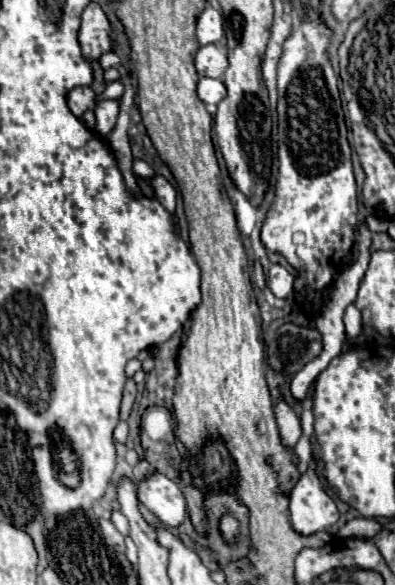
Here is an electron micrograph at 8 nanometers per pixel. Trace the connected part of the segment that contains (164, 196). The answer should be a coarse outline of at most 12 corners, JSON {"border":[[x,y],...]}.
{"border":[[164,176],[150,178],[156,198],[174,212],[176,192]]}

